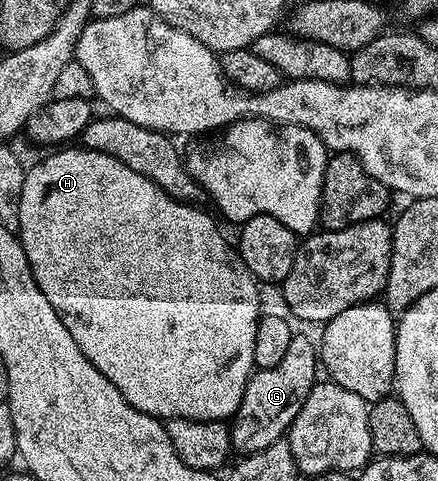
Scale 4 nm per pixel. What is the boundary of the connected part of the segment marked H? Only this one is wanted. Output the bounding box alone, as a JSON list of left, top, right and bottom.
[17,145,261,421]

